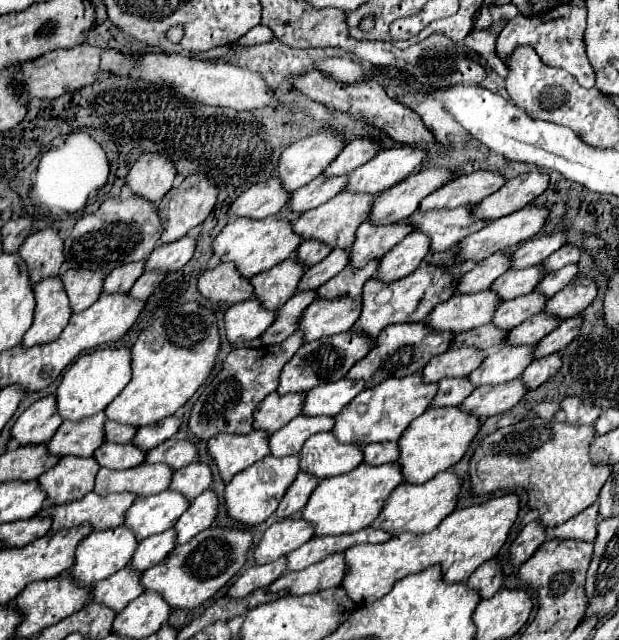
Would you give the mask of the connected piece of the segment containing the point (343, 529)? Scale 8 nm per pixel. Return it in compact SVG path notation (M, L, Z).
M361 463L349 473L335 475L329 479L321 479L315 491L311 493L307 505L301 511L301 517L313 525L313 537L323 535L345 535L365 529L379 509L383 507L387 495L401 483L401 473L397 463L385 463L385 465L365 465Z

